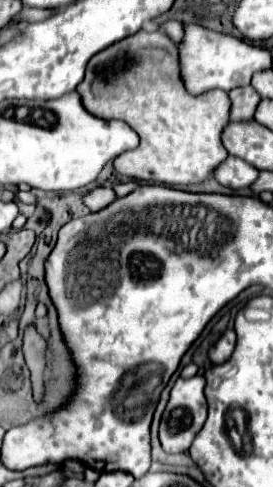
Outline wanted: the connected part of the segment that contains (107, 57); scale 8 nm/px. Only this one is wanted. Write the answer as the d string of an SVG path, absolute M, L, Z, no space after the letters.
M139 30L137 34L101 50L99 54L95 54L91 60L89 60L89 66L87 66L87 74L85 74L85 80L77 86L77 92L83 100L83 106L93 114L93 116L99 116L99 118L115 118L115 120L123 120L127 122L141 138L137 150L129 150L129 152L123 152L121 156L117 156L117 160L113 160L115 164L115 170L123 176L129 176L133 180L143 180L143 182L149 182L149 184L165 184L165 186L189 186L189 184L201 184L203 180L211 178L213 172L217 170L217 164L221 164L229 154L227 150L223 148L221 144L221 132L225 130L225 126L229 124L229 112L231 112L231 102L229 102L229 96L221 90L211 90L211 92L205 92L201 96L193 96L187 92L185 84L183 84L183 78L181 78L181 64L179 64L179 48L177 44L161 30L155 30L155 32L147 32L147 30Z

